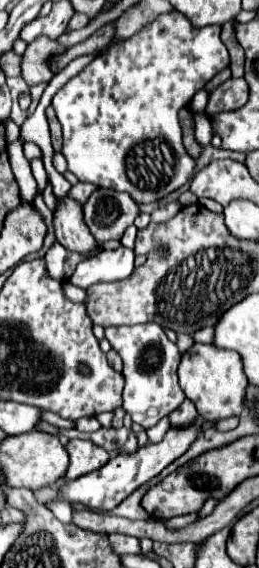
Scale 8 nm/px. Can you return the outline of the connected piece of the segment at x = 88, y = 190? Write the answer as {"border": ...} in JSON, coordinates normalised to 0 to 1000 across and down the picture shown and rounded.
{"border":[[[297,322],[297,326],[282,326],[282,329],[274,329],[274,336],[259,340],[259,347],[290,350],[305,361],[320,361],[367,333],[375,333],[367,326],[344,326],[344,322]]]}

